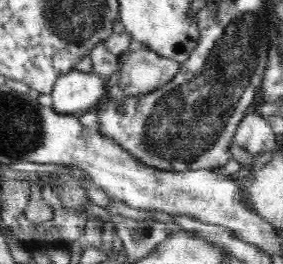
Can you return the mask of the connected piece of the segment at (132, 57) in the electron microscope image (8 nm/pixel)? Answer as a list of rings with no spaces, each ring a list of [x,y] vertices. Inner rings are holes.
[[[132,42],[129,57],[120,64],[118,84],[126,96],[149,94],[180,72],[179,62],[140,45]]]

